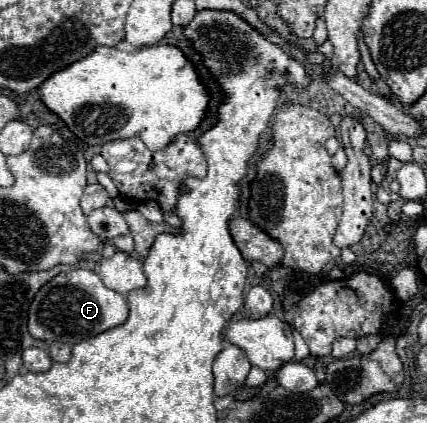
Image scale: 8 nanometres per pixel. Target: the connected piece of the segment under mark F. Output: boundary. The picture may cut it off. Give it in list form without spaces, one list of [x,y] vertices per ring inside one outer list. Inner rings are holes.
[[[73,269],[69,273],[55,275],[33,297],[29,307],[29,333],[35,339],[63,341],[67,345],[75,345],[125,323],[127,317],[129,307],[125,295],[107,289],[95,271]]]

